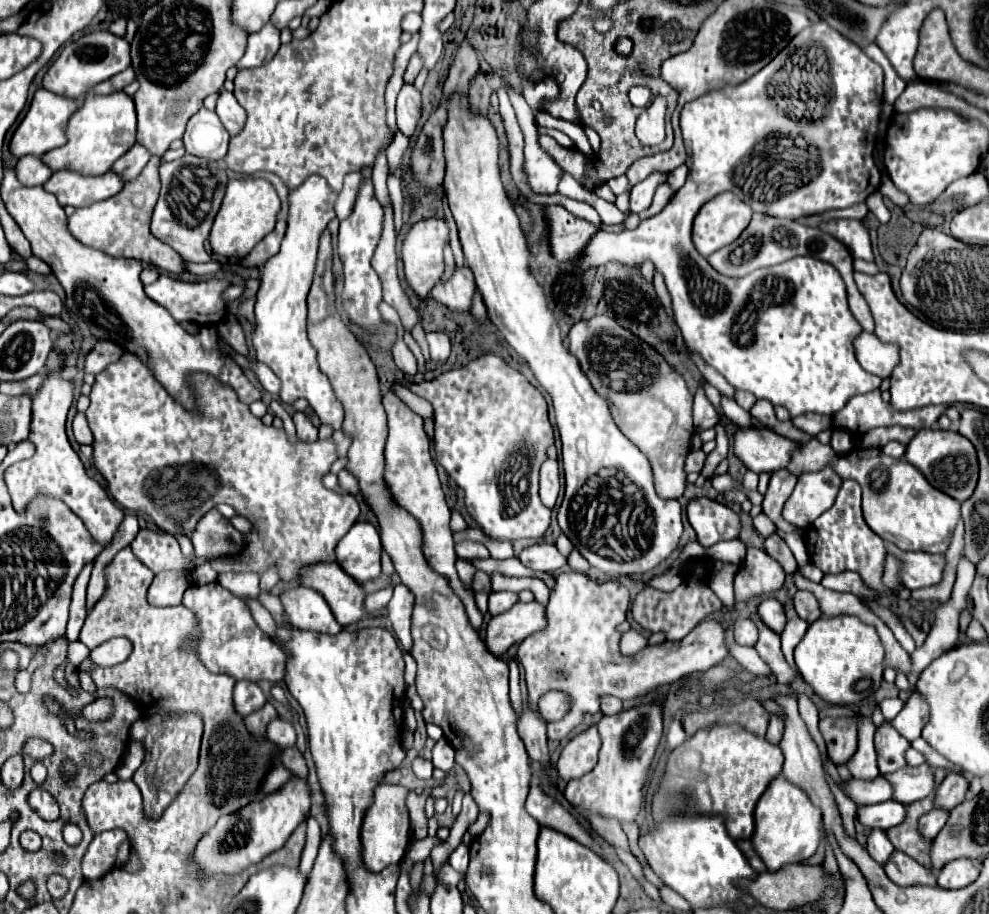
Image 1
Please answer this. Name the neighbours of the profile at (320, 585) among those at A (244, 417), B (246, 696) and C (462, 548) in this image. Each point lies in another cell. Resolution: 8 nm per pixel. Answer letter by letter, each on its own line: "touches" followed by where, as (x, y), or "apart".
A: touches (314, 563)
B: apart
C: apart

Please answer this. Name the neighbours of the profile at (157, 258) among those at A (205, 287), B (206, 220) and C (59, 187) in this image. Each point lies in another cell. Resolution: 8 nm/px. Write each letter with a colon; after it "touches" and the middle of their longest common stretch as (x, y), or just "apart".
A: touches (169, 274)
B: touches (151, 219)
C: touches (102, 199)

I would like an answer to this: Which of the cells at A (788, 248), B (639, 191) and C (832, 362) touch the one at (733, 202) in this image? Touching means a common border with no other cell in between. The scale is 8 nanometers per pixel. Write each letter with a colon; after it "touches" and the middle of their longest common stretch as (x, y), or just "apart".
A: touches (734, 240)
B: apart
C: touches (703, 205)

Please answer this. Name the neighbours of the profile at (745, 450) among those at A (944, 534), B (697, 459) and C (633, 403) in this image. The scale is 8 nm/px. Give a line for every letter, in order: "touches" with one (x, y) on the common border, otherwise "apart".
A: touches (789, 461)
B: apart
C: apart

